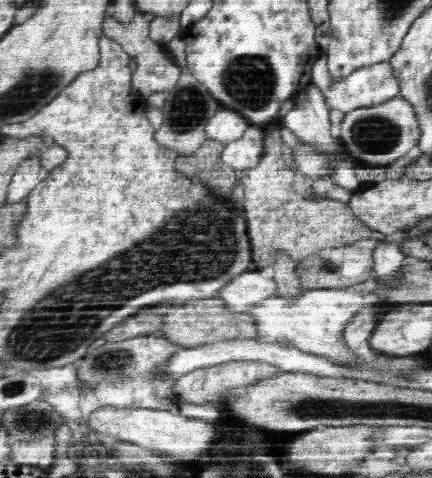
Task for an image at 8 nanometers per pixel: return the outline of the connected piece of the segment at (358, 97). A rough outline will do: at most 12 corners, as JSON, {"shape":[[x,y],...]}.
{"shape":[[325,55],[310,81],[330,109],[344,113],[386,102],[399,92],[388,61],[346,79],[329,75]]}

